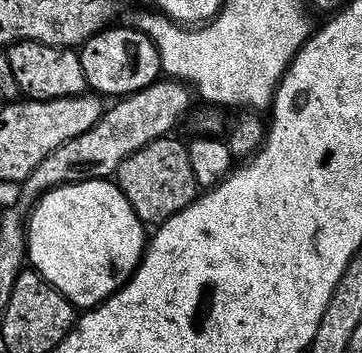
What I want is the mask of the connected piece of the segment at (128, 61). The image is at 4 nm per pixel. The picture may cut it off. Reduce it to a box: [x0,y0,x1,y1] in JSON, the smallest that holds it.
[79,25,163,100]

